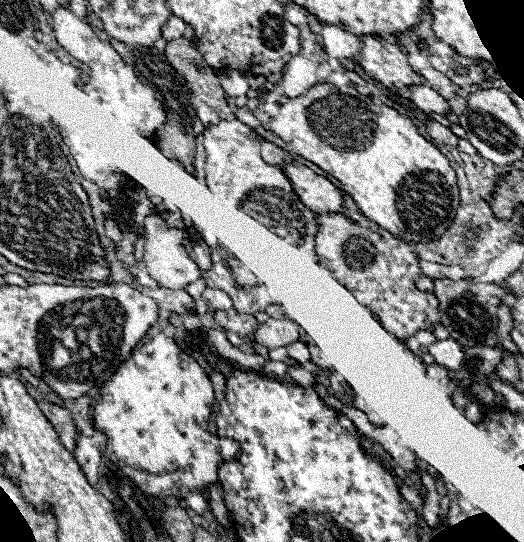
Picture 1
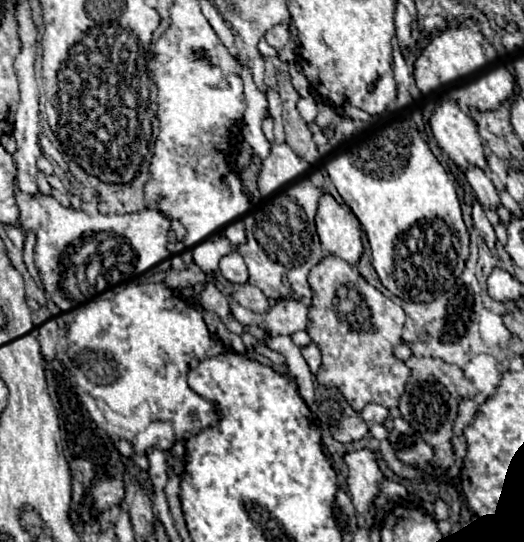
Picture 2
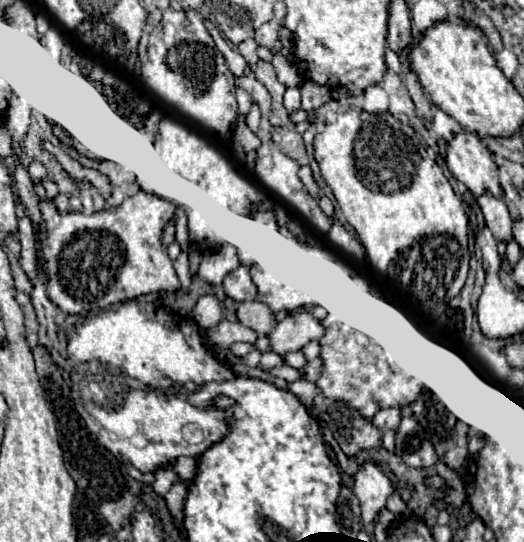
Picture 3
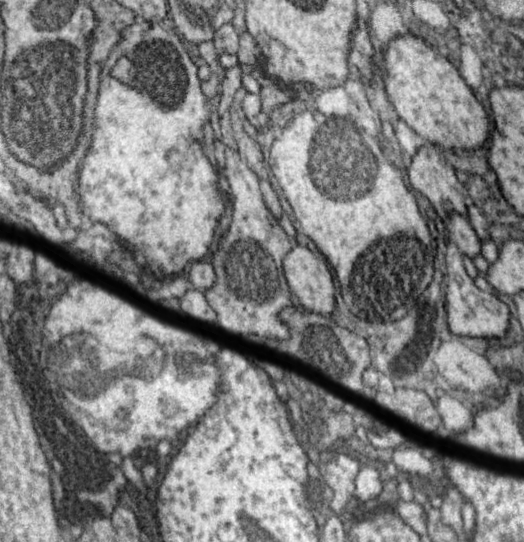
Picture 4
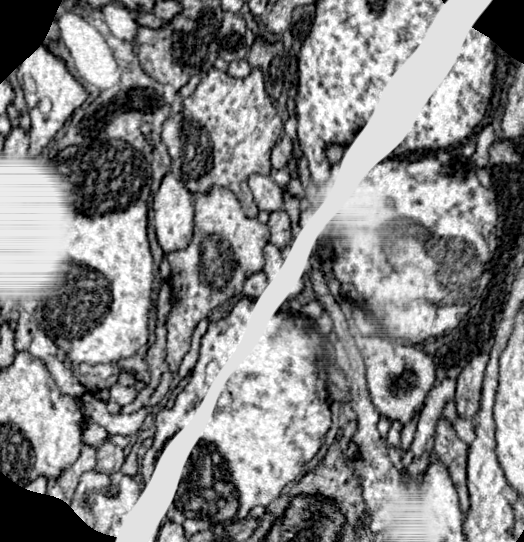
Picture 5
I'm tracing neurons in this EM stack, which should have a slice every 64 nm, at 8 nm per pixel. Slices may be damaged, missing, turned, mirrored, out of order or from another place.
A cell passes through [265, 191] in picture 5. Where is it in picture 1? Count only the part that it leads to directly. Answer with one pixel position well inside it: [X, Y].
[271, 333]

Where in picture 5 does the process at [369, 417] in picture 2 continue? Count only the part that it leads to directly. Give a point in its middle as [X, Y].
[237, 68]

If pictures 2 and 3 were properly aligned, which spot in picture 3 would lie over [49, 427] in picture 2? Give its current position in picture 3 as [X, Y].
[46, 443]

